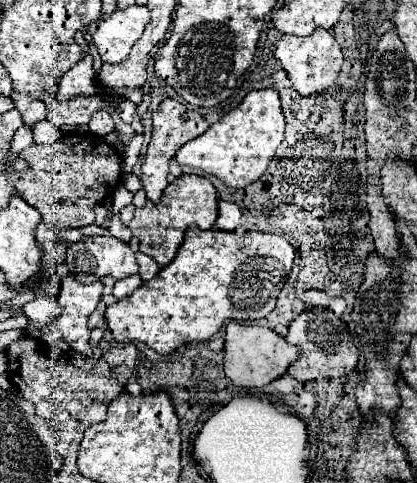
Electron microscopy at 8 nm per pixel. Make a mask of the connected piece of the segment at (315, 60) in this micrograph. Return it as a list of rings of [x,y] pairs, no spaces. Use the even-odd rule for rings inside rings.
[[[317,28],[311,36],[305,36],[305,38],[283,34],[281,40],[277,42],[275,56],[277,56],[277,52],[281,52],[281,56],[279,56],[281,68],[287,72],[289,80],[293,82],[293,88],[301,96],[321,94],[323,90],[327,90],[337,80],[337,76],[343,68],[343,54],[341,54],[341,48],[339,48],[335,36],[323,28]],[[285,44],[289,44],[289,50],[281,50],[281,46],[285,48]]]

